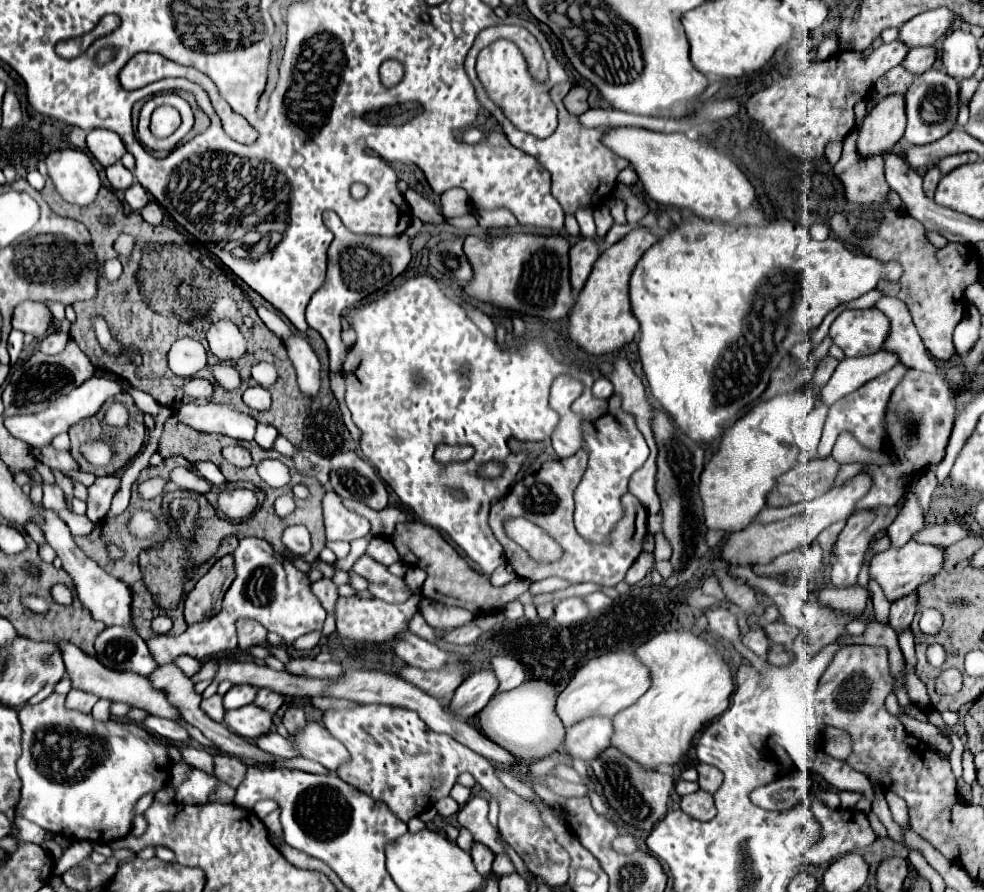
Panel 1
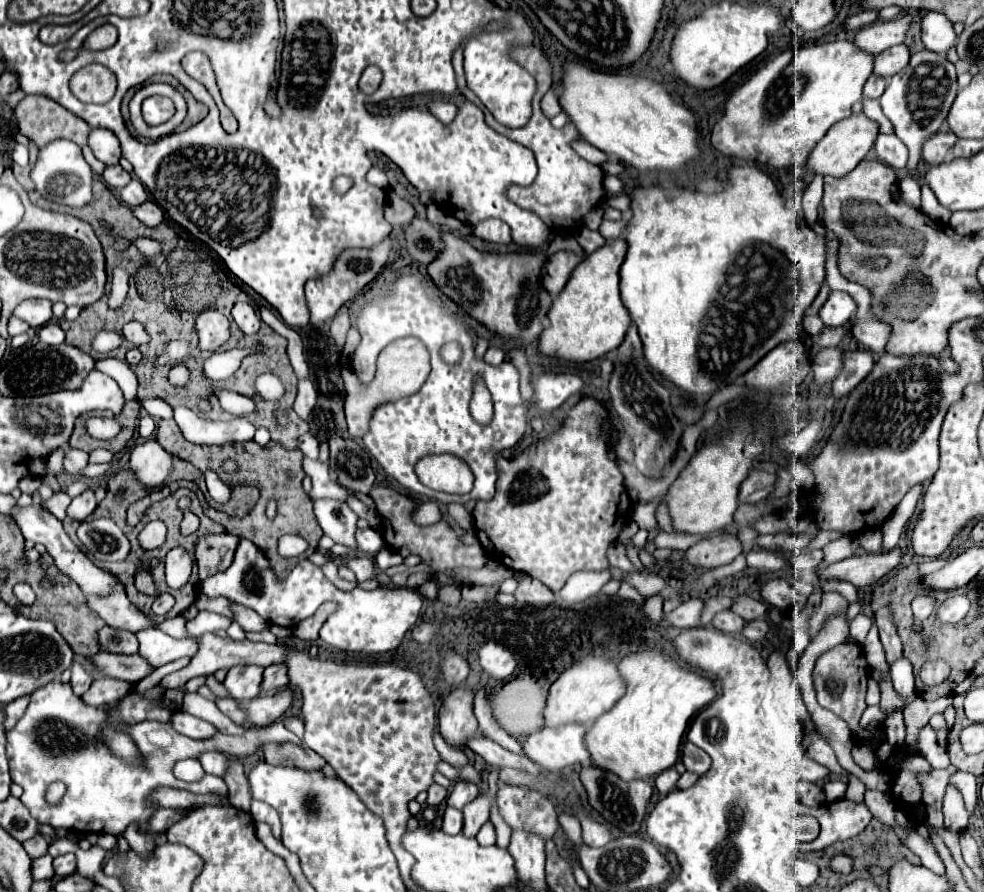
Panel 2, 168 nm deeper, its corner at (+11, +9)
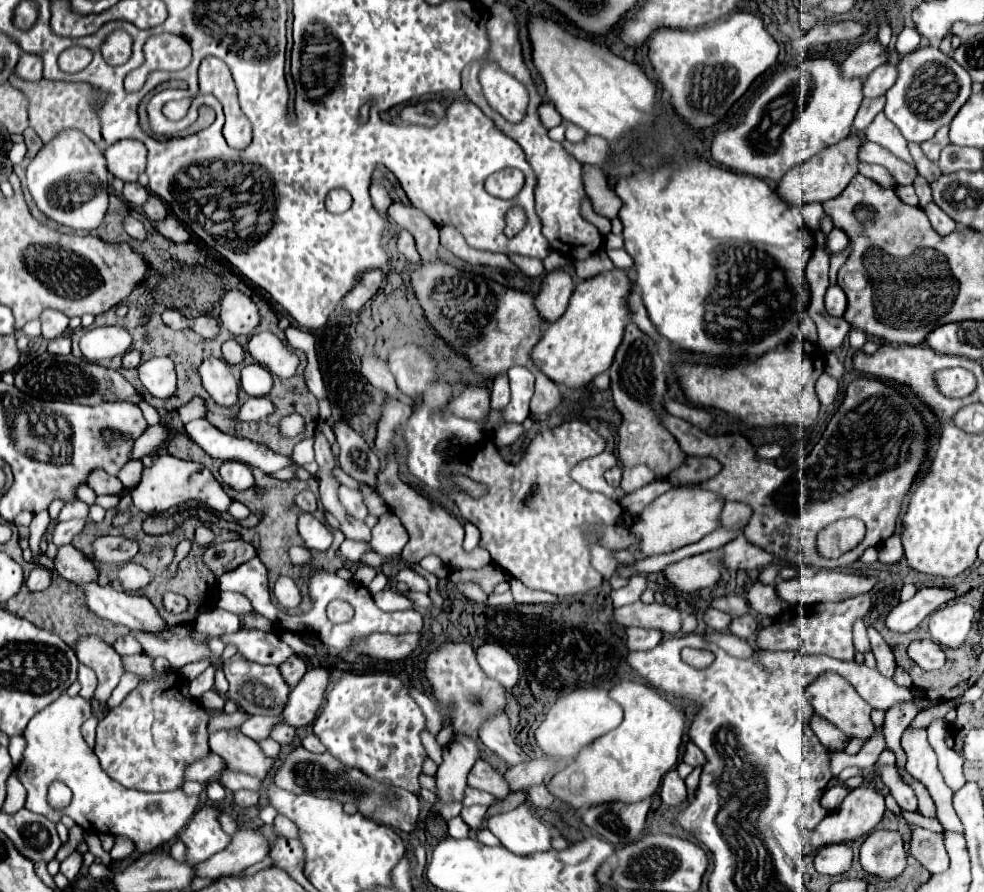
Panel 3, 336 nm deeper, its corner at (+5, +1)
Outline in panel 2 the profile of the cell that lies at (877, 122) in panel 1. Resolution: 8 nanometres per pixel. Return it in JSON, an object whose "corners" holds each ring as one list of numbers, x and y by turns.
{"corners":[[851,114,845,120,839,120,825,136,823,140,817,142,817,146,811,150,811,154,805,160,805,168,813,174,821,174,821,176,833,176,833,178,841,178,845,174,849,174,863,158,865,154,871,150,873,146,873,138,877,138,879,134,879,126,869,120,865,114]]}

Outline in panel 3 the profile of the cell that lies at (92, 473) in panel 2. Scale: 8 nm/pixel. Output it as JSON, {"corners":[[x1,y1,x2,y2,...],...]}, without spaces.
{"corners":[[133,460,133,462,127,462,127,464,119,470,117,478,119,478,127,488,131,488,131,486,137,486,137,482,141,480,141,470,143,470,143,464,141,464,139,460]]}

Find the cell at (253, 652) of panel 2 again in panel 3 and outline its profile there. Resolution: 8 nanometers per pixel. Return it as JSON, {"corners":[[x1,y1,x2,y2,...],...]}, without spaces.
{"corners":[[173,626,169,640,155,638,153,634,135,634,133,632,137,642,143,646,145,654,149,654,151,658,163,656,171,662,171,666,179,666,179,668,189,662,199,662,199,660,207,660,213,666,215,662,213,662,211,648,203,642,197,642,191,634,193,634,193,630,187,626]]}

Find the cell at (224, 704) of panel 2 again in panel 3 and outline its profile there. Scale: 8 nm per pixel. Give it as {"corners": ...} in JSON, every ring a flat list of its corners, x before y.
{"corners":[[251,716,247,722,241,724,239,730,241,730,245,736,249,736,251,740,259,742,259,740,263,740,263,738,269,736,269,728,271,728,275,722,279,722,279,718,269,718,269,716]]}

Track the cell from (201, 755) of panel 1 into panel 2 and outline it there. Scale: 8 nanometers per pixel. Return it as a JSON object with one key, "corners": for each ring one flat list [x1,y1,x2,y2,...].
{"corners":[[217,752,201,754,199,762,201,762,201,766,207,774,213,774,213,776,219,776,219,778,223,778,223,774,229,768,229,758,225,754,217,754]]}

